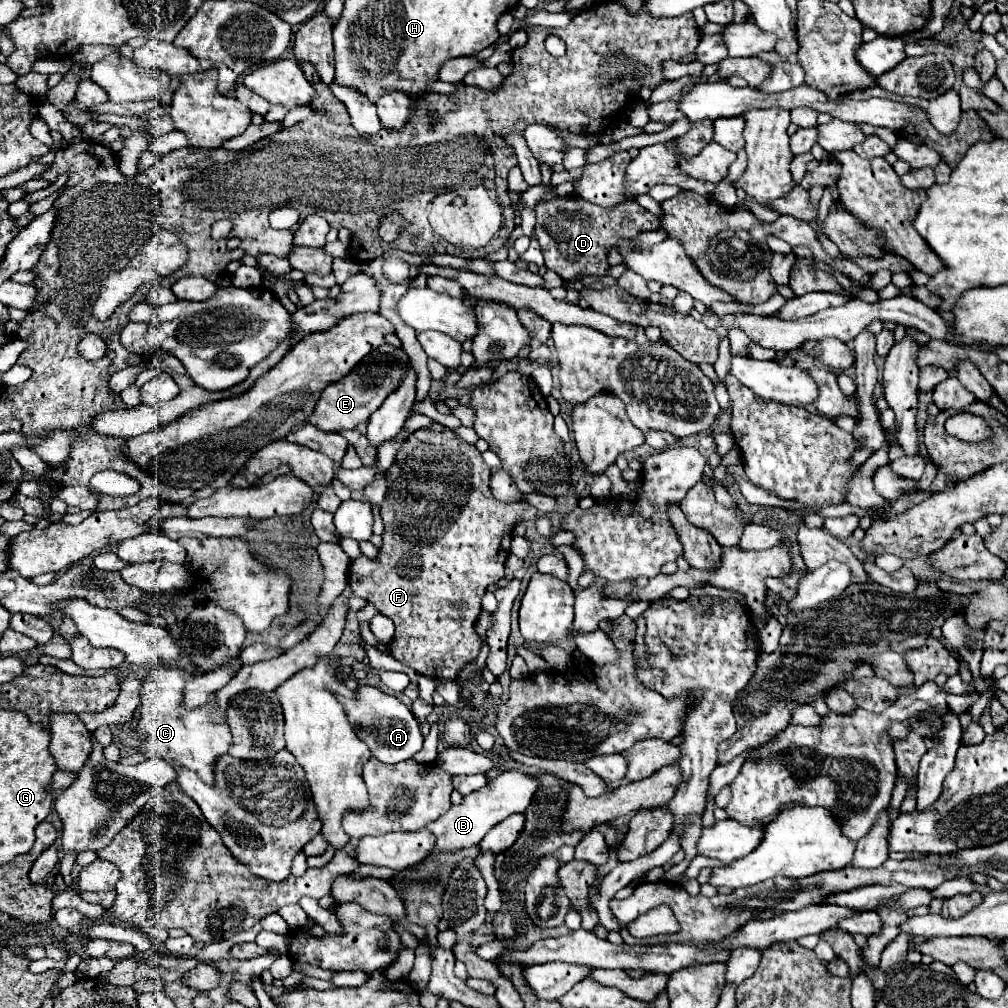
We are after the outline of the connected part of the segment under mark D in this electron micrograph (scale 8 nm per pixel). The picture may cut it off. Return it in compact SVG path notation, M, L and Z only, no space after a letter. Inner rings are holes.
M555 196L551 200L541 200L535 206L535 230L533 236L539 242L539 248L545 256L547 270L553 270L563 280L573 280L575 276L605 276L609 270L607 252L613 248L615 240L627 236L639 236L647 230L659 228L659 218L639 206L635 200L627 200L623 204L623 216L615 216L609 208L595 206L591 202L579 200L575 196ZM609 214L609 216L607 216Z

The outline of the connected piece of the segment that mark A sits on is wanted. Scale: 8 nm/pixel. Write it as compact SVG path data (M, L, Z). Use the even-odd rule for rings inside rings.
M363 686L355 690L355 696L357 696L355 700L343 700L343 706L347 706L347 716L351 724L355 724L361 740L371 748L373 756L379 762L395 764L395 762L411 758L413 754L421 750L423 746L421 728L417 720L413 718L411 710L399 698L389 696L373 686ZM373 726L377 726L377 730Z

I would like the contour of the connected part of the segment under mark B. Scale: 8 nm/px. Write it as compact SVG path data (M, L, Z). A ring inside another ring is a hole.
M509 770L509 772L503 772L501 776L489 780L485 788L471 792L467 798L463 798L461 804L453 804L443 816L439 816L437 820L433 820L425 826L435 836L433 854L445 852L445 850L461 850L461 848L477 846L495 824L499 824L501 820L505 820L507 816L511 816L515 812L523 812L527 808L527 804L531 802L531 796L535 794L537 786L539 786L537 780L533 780L529 774L519 772L519 770Z

